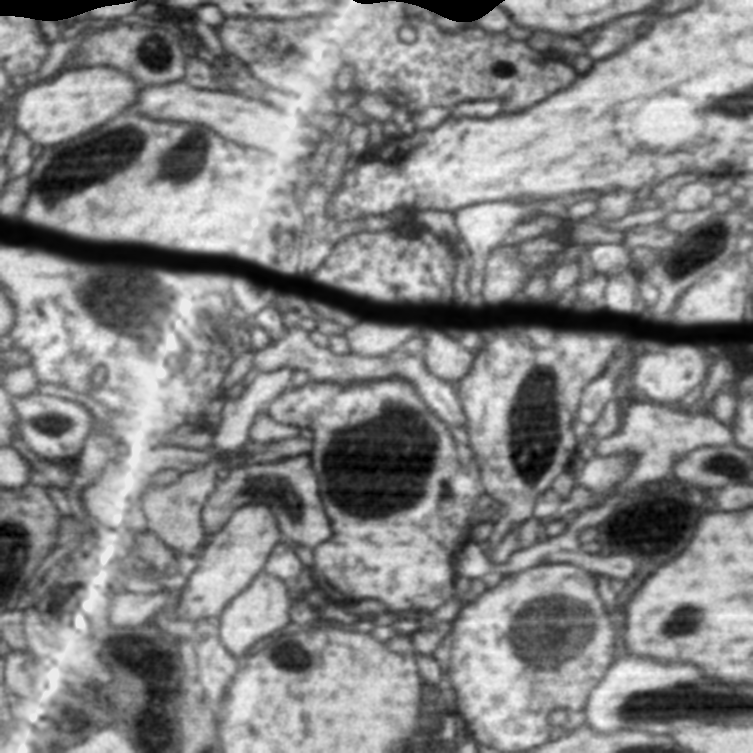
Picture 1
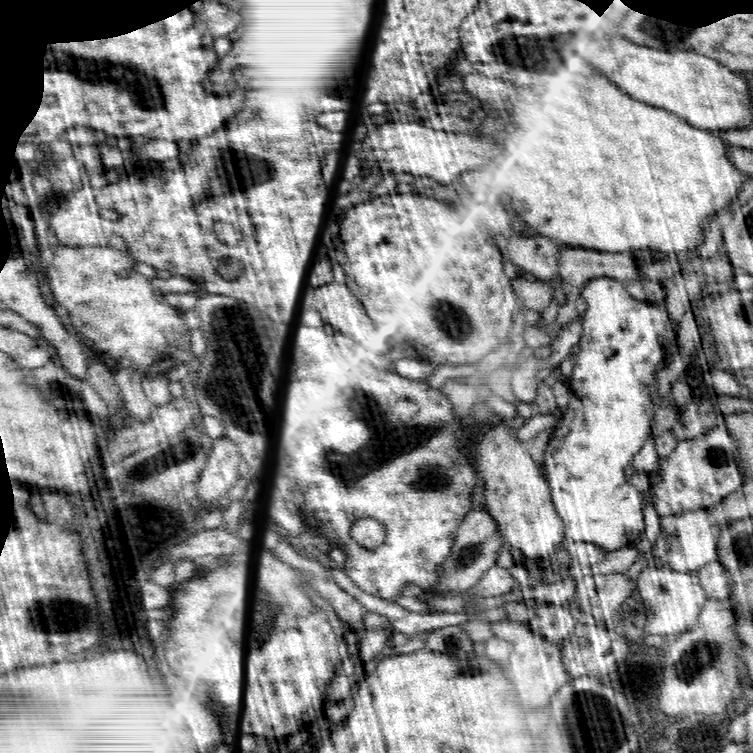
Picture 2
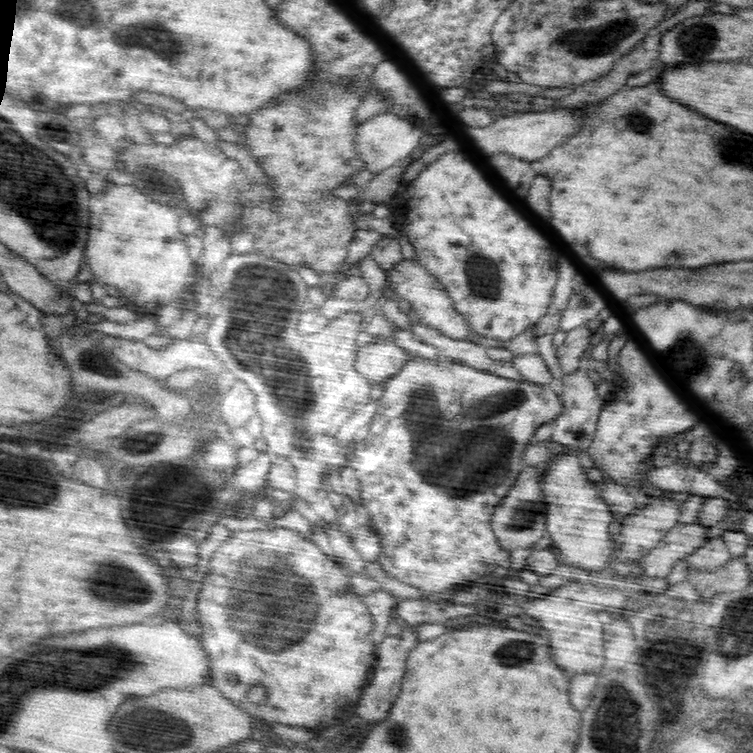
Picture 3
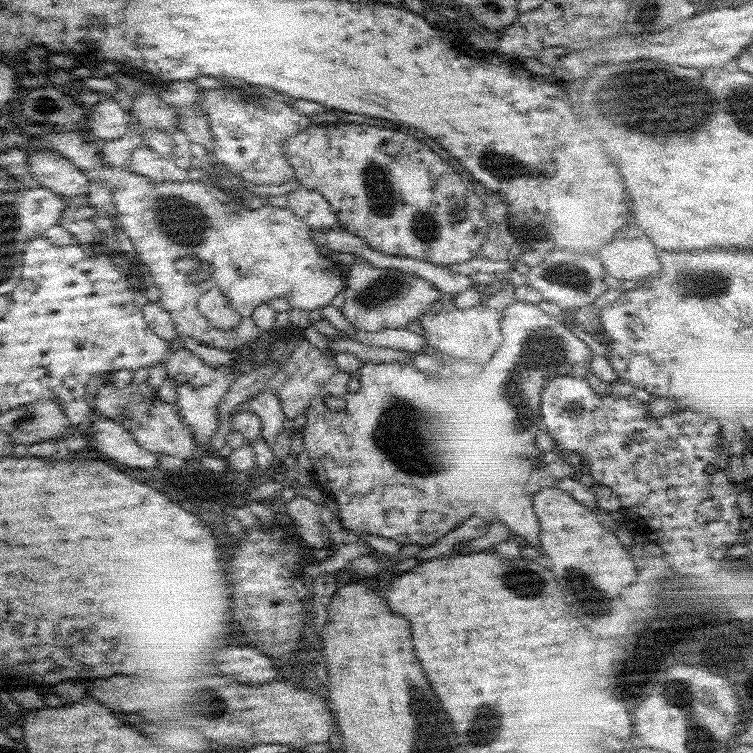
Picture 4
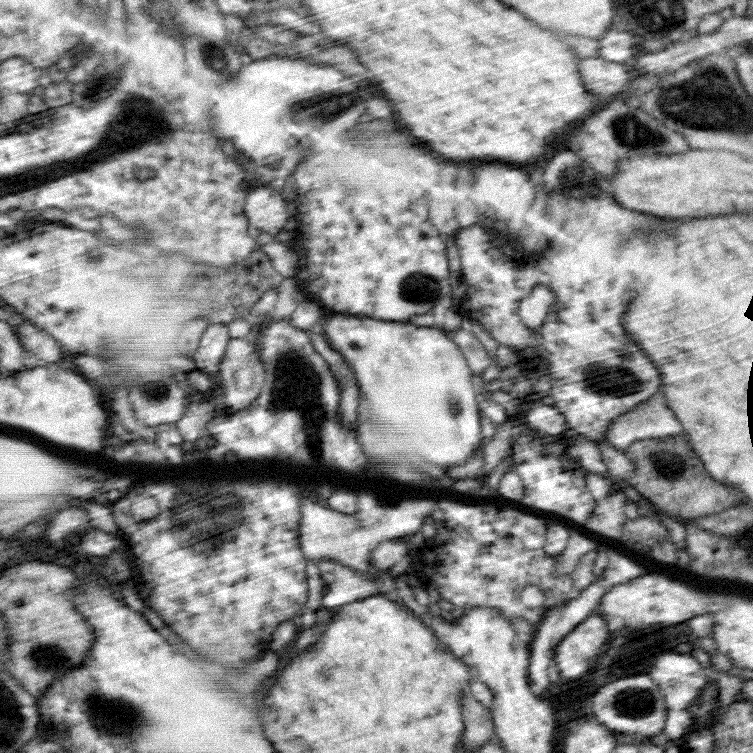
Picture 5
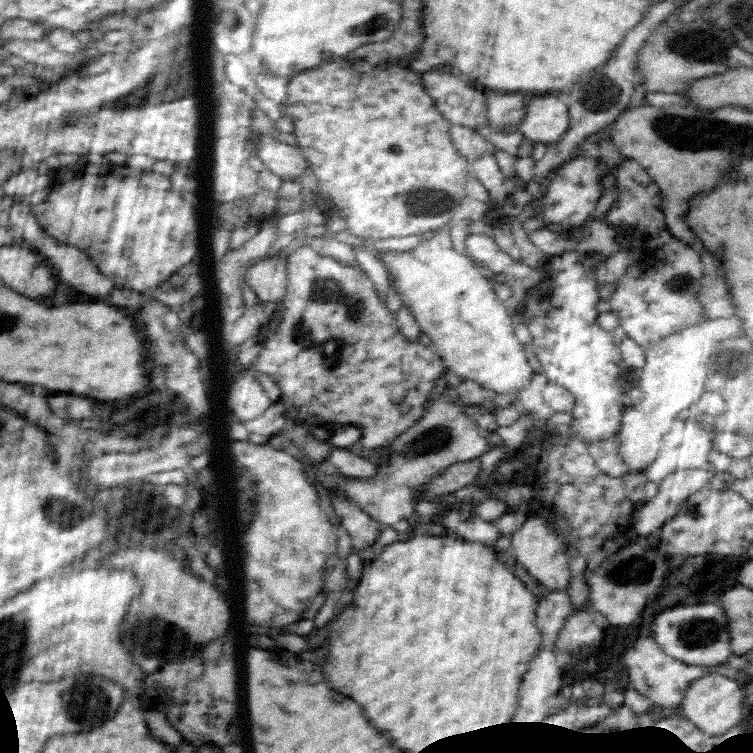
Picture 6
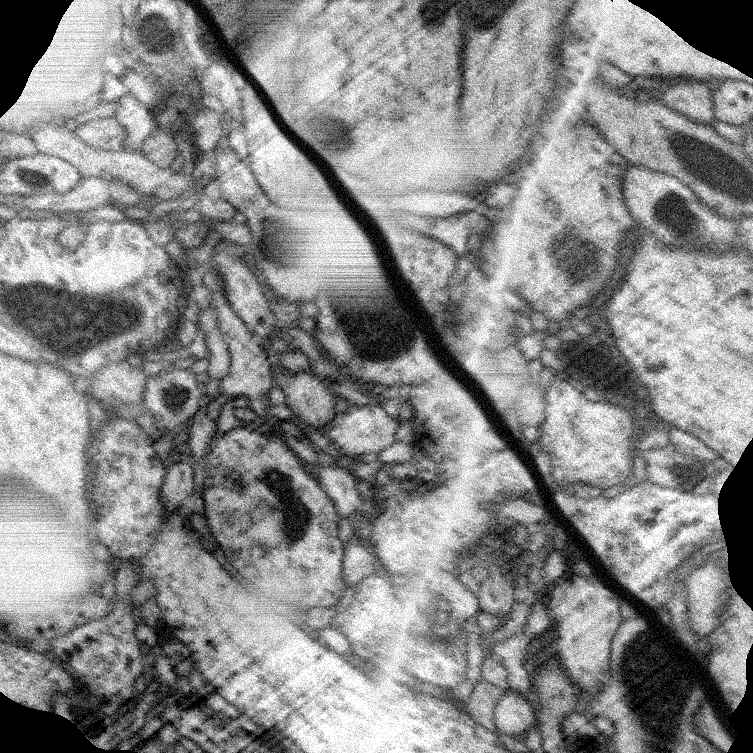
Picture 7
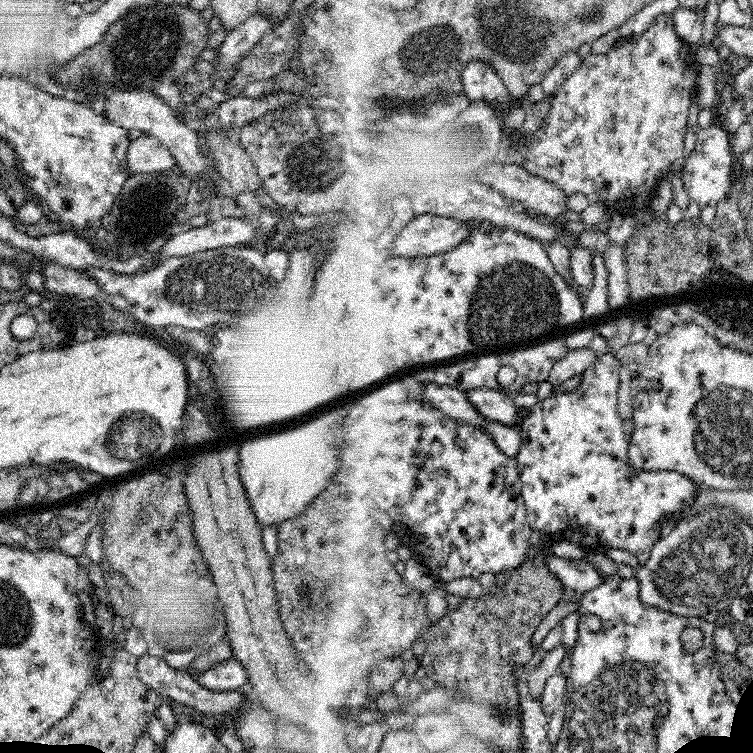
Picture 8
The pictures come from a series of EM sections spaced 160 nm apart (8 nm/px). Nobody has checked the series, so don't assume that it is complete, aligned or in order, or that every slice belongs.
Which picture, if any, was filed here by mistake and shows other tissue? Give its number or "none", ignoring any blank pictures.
8

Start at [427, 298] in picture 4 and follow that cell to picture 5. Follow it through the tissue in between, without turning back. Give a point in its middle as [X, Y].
[242, 376]

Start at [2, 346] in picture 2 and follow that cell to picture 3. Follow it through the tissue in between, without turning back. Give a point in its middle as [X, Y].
[23, 279]

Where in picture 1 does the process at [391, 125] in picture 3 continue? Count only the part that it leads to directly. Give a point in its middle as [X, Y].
[484, 227]

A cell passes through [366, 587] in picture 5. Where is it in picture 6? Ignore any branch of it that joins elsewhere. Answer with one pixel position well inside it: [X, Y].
[365, 530]

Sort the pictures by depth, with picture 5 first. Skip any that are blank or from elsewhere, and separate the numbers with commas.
5, 6, 2, 3, 1, 7, 4

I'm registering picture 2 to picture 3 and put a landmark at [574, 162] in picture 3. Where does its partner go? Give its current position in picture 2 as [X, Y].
[553, 154]

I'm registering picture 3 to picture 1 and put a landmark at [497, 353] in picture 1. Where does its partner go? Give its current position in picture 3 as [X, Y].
[351, 351]

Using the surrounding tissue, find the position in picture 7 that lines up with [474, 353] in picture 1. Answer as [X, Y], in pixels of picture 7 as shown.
[412, 449]

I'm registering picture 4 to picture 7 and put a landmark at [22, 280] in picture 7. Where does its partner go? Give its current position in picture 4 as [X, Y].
[729, 301]

